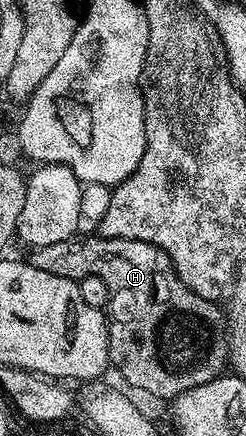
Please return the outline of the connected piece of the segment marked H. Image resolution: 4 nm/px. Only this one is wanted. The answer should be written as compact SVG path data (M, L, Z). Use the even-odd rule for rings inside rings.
M76 234L61 242L34 248L28 254L30 256L27 256L27 263L39 270L47 270L47 274L59 274L59 278L78 282L84 276L94 276L103 278L103 282L107 282L109 363L114 369L117 367L118 374L131 387L169 402L195 386L203 386L207 382L218 380L226 371L229 364L229 333L227 316L222 305L195 294L195 290L185 285L162 248L138 240L123 238L106 240L100 234L94 236ZM193 339L197 339L197 356L177 356L180 352L188 350L189 343Z

